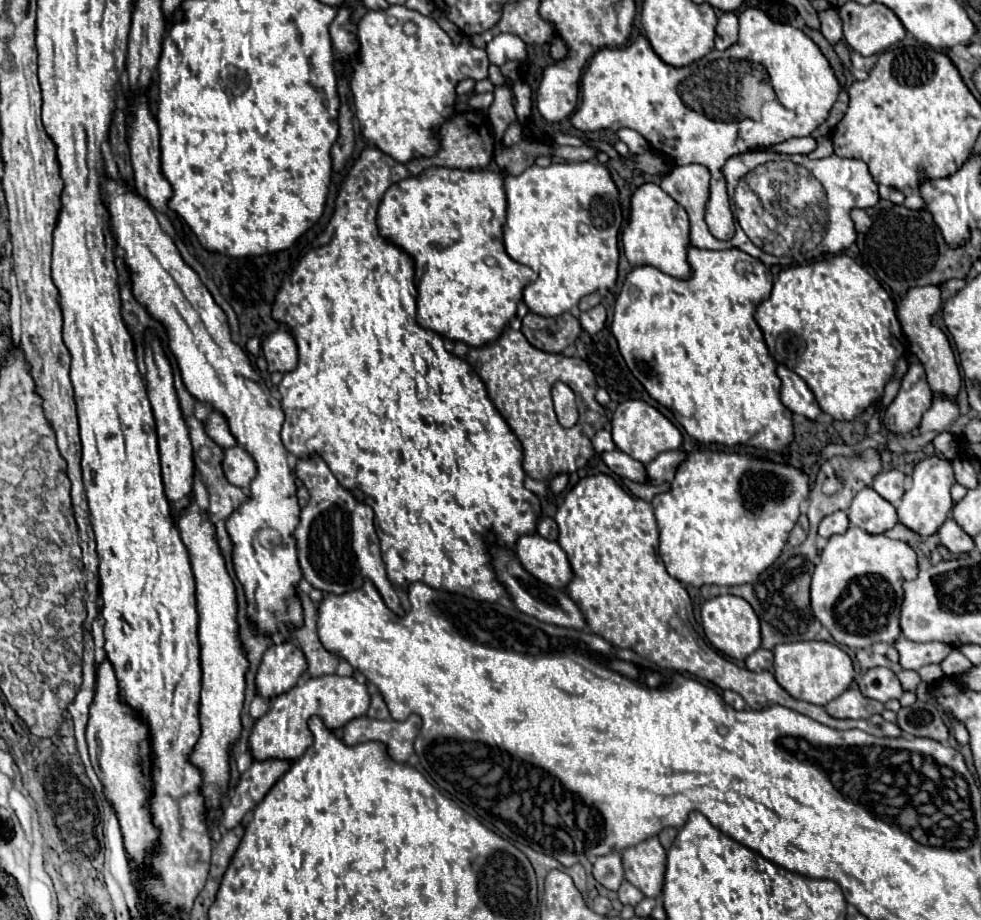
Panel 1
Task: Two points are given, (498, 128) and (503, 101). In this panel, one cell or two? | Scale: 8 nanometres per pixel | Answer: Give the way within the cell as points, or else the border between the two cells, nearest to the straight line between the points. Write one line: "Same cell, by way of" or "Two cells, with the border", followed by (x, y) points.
Same cell, by way of (494, 119)

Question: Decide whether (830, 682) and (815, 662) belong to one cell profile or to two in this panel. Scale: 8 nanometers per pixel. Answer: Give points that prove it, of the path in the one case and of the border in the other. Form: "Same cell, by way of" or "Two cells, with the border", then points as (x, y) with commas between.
Same cell, by way of (823, 670)

